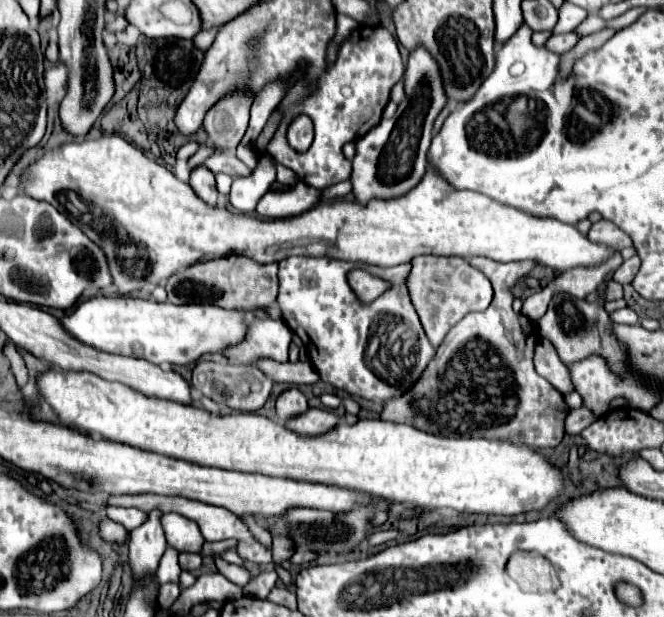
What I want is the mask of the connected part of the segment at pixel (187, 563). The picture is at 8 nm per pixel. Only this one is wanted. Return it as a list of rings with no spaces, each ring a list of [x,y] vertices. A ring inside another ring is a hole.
[[[180,553],[178,562],[182,570],[194,571],[201,567],[202,557],[194,553]]]

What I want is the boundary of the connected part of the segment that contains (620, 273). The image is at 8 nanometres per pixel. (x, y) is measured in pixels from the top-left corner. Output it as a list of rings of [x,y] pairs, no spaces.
[[[635,255],[635,257],[631,257],[631,259],[623,261],[623,263],[621,263],[621,267],[613,273],[613,281],[621,283],[621,285],[631,283],[631,281],[635,279],[635,275],[637,275],[639,267],[641,267],[641,259],[639,259],[639,255]]]

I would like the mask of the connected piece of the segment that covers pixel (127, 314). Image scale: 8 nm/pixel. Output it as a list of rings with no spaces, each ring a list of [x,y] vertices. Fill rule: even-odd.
[[[93,297],[77,305],[77,309],[61,319],[63,329],[75,337],[79,343],[89,345],[93,349],[113,353],[113,355],[125,355],[125,357],[137,357],[147,359],[151,363],[175,363],[175,365],[187,365],[195,363],[203,353],[213,353],[219,349],[225,349],[231,343],[237,343],[245,335],[245,313],[241,311],[227,311],[217,305],[173,305],[169,301],[157,303],[151,299],[139,299],[139,297]]]

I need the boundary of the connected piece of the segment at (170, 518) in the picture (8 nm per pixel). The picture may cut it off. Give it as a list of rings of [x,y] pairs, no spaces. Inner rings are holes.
[[[167,513],[161,519],[167,543],[171,547],[189,547],[189,551],[199,551],[203,545],[203,535],[197,527],[195,521],[177,515],[177,513]]]

